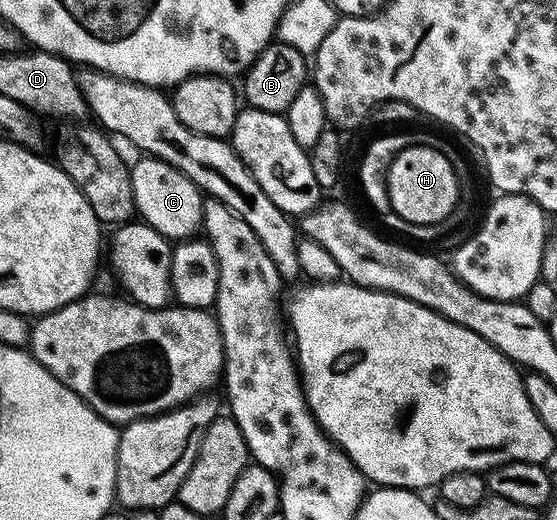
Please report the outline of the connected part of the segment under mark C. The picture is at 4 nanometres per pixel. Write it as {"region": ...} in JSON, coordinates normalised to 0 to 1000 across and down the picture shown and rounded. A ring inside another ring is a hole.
{"region":[[[250,306],[257,308],[233,317],[248,413],[268,437],[280,438],[309,465],[327,465],[348,456],[359,444],[364,427],[366,371],[359,369],[355,358],[338,338],[325,335],[294,308]]]}

